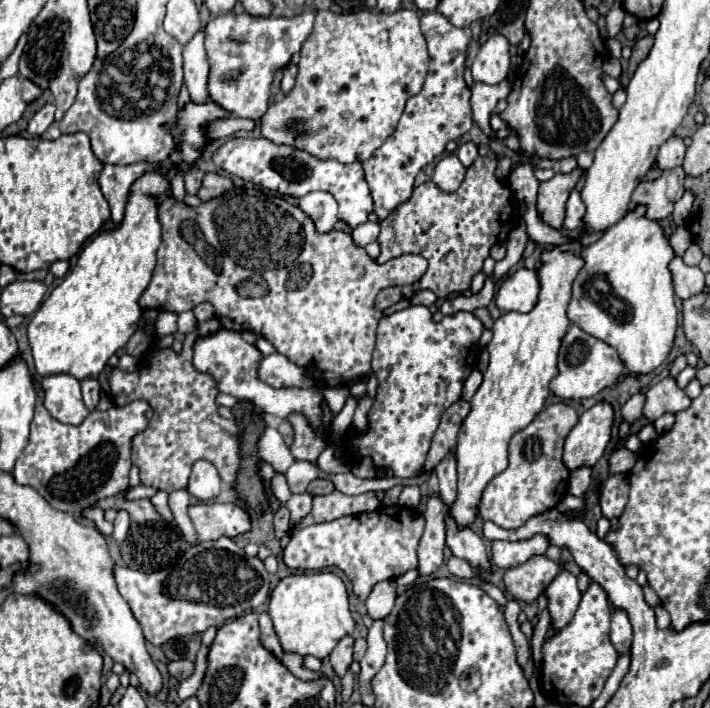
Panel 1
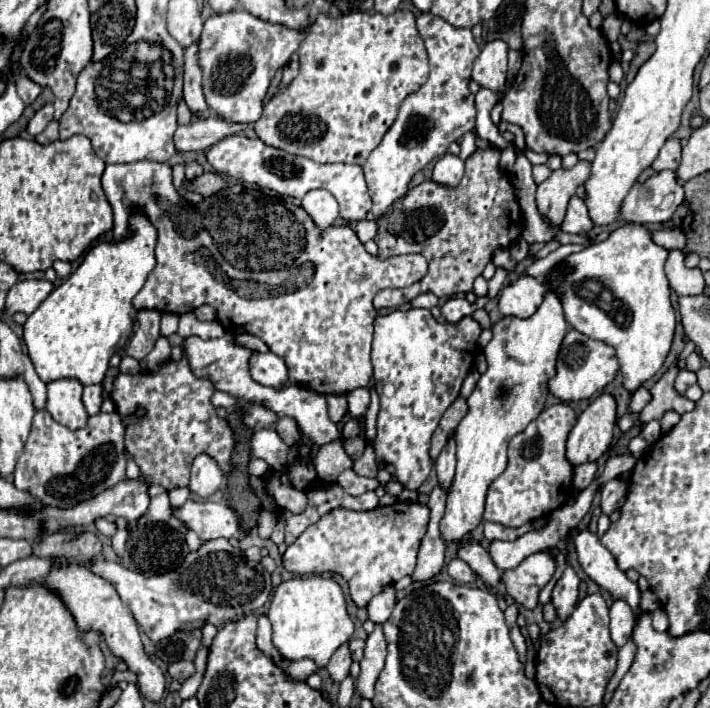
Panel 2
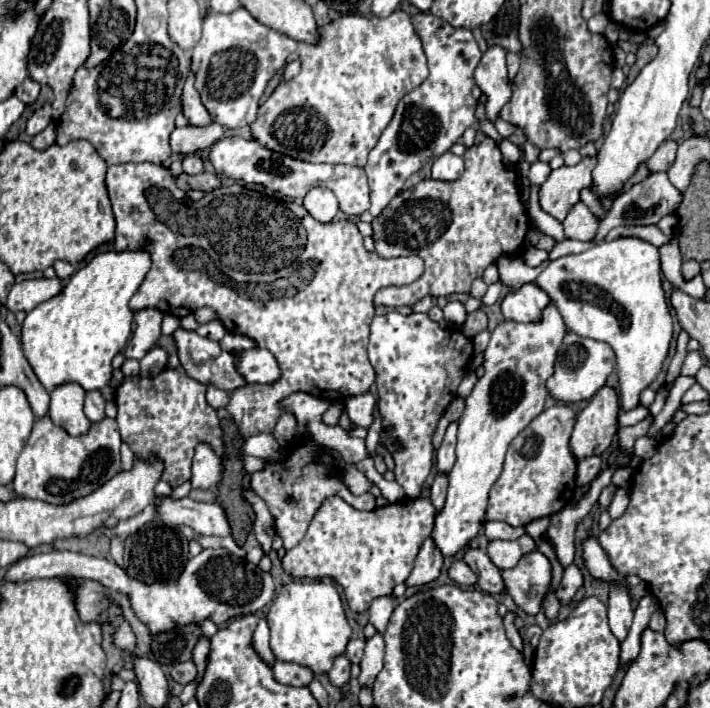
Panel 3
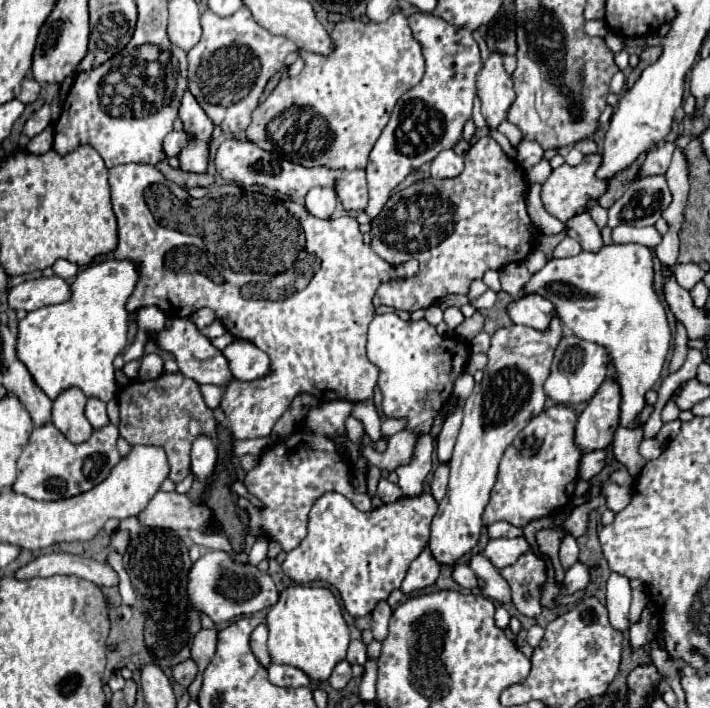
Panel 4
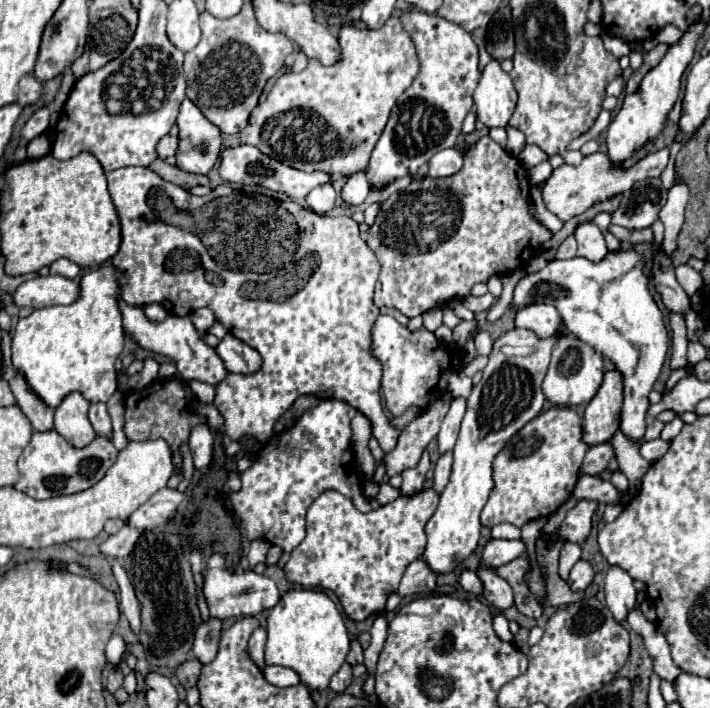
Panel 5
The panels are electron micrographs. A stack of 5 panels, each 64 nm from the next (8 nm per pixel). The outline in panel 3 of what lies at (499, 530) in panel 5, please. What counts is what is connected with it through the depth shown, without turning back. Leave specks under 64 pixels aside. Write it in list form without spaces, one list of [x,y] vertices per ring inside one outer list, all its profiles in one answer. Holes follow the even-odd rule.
[[[486,522],[484,532],[486,532],[488,540],[496,540],[496,538],[500,538],[500,540],[516,540],[526,530],[524,528],[514,528],[514,526],[504,524],[504,522]]]

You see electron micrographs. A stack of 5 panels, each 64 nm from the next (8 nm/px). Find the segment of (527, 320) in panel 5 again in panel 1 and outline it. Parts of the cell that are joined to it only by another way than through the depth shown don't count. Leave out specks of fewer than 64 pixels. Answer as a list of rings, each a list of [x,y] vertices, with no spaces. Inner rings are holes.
[[[518,268],[514,274],[506,276],[496,292],[496,306],[502,312],[530,312],[538,300],[540,284],[534,270]]]

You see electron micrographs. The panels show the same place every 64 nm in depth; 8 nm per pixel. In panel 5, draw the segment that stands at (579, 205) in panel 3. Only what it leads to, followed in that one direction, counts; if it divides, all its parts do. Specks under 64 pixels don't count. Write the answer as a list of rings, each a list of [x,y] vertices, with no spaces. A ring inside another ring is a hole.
[[[580,222],[574,230],[574,238],[578,240],[578,256],[598,262],[608,252],[604,236],[594,222]]]

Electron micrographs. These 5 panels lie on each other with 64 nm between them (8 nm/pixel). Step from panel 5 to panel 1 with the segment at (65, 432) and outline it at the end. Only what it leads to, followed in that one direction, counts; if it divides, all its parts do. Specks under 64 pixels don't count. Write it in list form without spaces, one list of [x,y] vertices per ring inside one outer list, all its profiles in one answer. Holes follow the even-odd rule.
[[[52,374],[42,378],[44,406],[62,424],[80,424],[88,416],[88,408],[82,402],[80,382],[68,374]]]

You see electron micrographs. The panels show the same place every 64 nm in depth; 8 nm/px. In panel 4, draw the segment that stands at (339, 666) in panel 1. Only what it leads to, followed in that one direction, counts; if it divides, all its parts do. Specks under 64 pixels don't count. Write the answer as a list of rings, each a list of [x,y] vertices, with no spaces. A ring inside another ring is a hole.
[[[340,660],[340,662],[336,664],[336,668],[332,670],[328,682],[330,682],[332,688],[342,690],[342,688],[350,682],[350,678],[352,678],[352,672],[350,672],[350,664],[348,664],[348,660]]]

